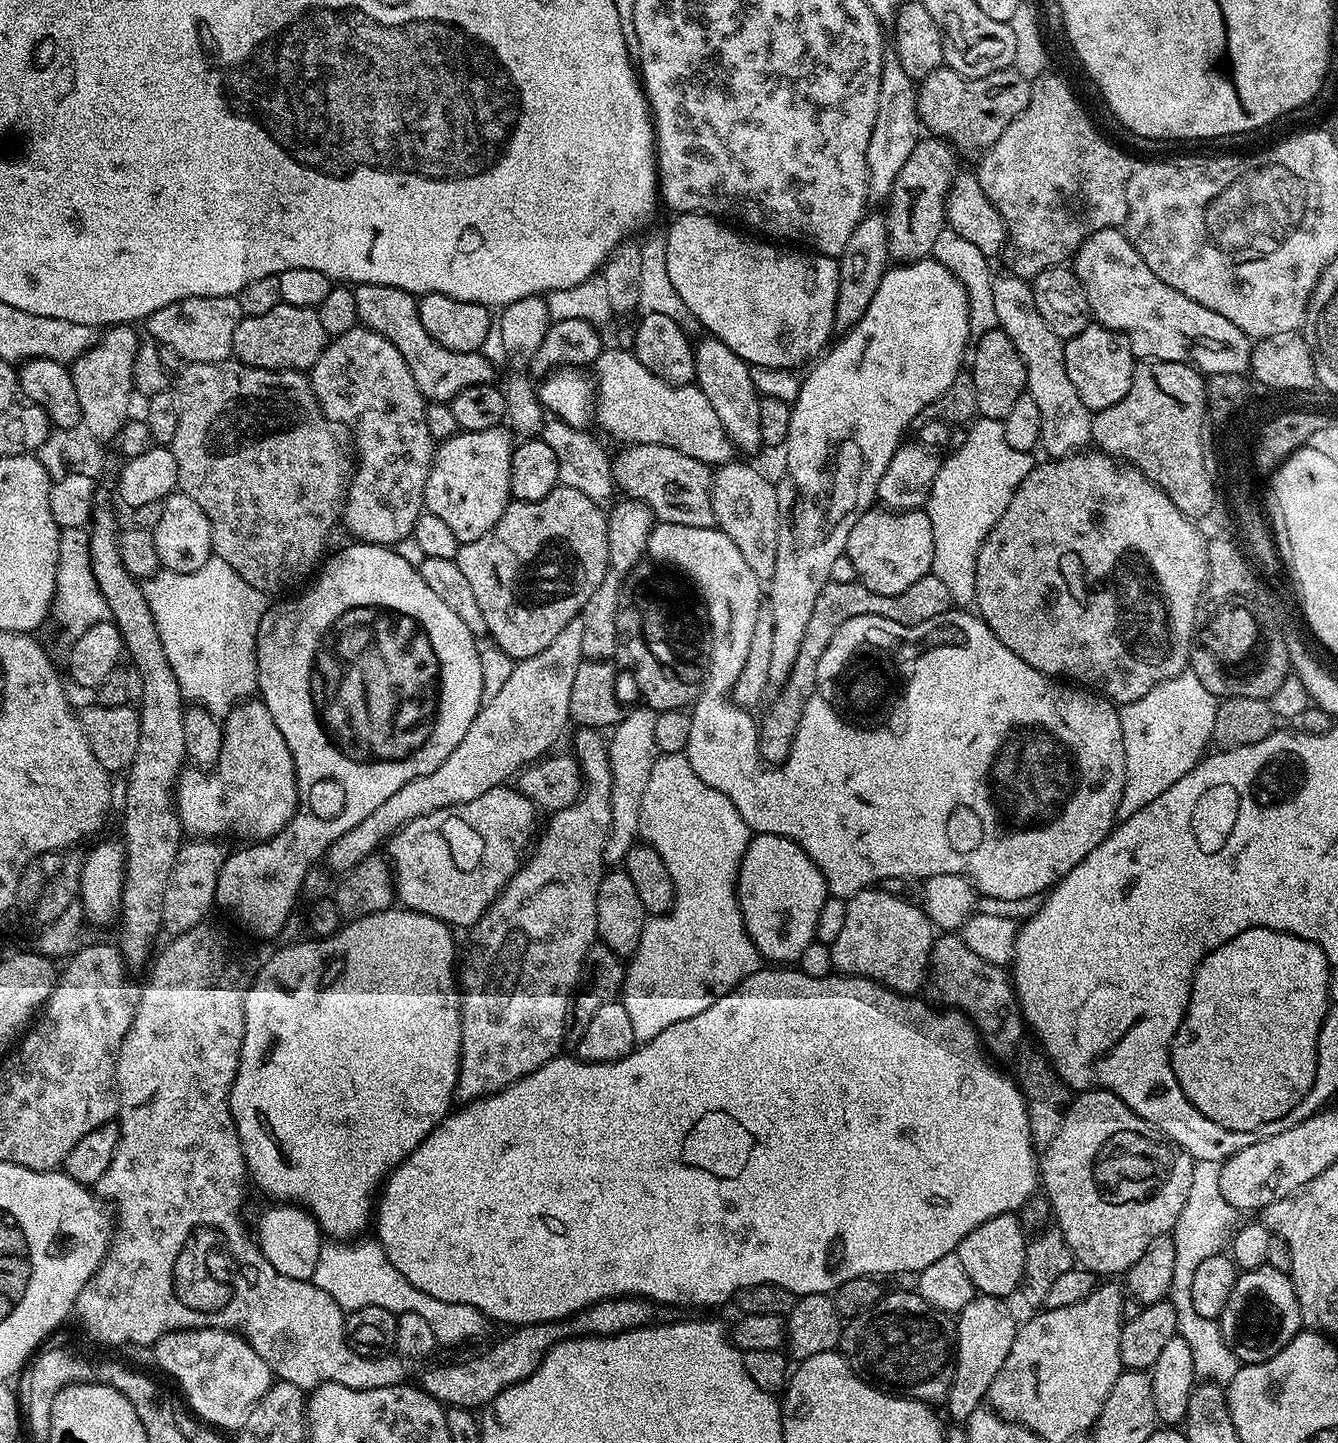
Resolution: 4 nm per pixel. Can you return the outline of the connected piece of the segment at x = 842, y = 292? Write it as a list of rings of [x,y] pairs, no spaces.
[[[864,215],[858,222],[854,234],[850,234],[850,242],[846,242],[846,250],[842,250],[838,263],[840,277],[838,278],[835,331],[843,334],[858,323],[862,314],[866,314],[866,306],[874,302],[874,294],[878,294],[878,286],[890,267],[887,219],[883,215]]]

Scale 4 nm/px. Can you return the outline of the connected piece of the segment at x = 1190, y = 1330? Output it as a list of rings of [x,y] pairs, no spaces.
[[[1197,1160],[1194,1163],[1194,1182],[1190,1182],[1190,1198],[1186,1198],[1186,1206],[1182,1206],[1182,1214],[1178,1214],[1178,1222],[1171,1230],[1174,1242],[1174,1282],[1170,1282],[1168,1299],[1178,1314],[1176,1331],[1190,1346],[1190,1354],[1194,1357],[1194,1370],[1201,1381],[1226,1386],[1238,1374],[1242,1361],[1230,1350],[1226,1338],[1220,1329],[1219,1320],[1202,1318],[1198,1310],[1194,1310],[1194,1302],[1190,1299],[1190,1285],[1194,1282],[1194,1273],[1198,1265],[1206,1258],[1221,1255],[1229,1247],[1230,1233],[1238,1222],[1238,1213],[1226,1198],[1222,1198],[1222,1189],[1218,1182],[1222,1178],[1221,1162]]]

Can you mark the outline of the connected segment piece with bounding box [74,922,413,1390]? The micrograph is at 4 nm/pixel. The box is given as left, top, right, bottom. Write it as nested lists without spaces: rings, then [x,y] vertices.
[[[205,922],[194,926],[190,930],[179,933],[168,944],[168,949],[161,954],[160,957],[155,957],[154,963],[151,965],[152,973],[148,976],[148,981],[142,984],[142,991],[140,993],[140,1003],[137,1005],[136,1018],[132,1023],[132,1028],[126,1034],[126,1038],[122,1044],[122,1050],[116,1059],[116,1094],[118,1097],[118,1123],[120,1125],[120,1141],[116,1147],[114,1158],[110,1162],[110,1166],[106,1170],[106,1174],[102,1174],[100,1181],[94,1185],[94,1191],[101,1200],[107,1202],[109,1205],[116,1204],[116,1212],[114,1208],[114,1228],[115,1232],[112,1238],[111,1245],[108,1249],[108,1254],[104,1261],[100,1264],[100,1269],[95,1272],[90,1278],[90,1282],[86,1284],[78,1294],[76,1299],[76,1307],[74,1309],[75,1319],[80,1319],[80,1324],[84,1327],[84,1332],[92,1340],[97,1340],[100,1344],[148,1344],[148,1346],[155,1345],[158,1338],[162,1338],[168,1332],[180,1332],[184,1328],[226,1328],[234,1332],[239,1332],[241,1336],[247,1340],[248,1345],[256,1351],[258,1358],[262,1358],[262,1362],[266,1362],[272,1367],[272,1374],[276,1380],[285,1380],[286,1382],[294,1382],[294,1386],[305,1390],[311,1390],[322,1386],[323,1384],[337,1384],[338,1386],[350,1386],[350,1390],[378,1390],[386,1386],[398,1386],[405,1383],[409,1379],[413,1366],[407,1359],[399,1354],[385,1354],[382,1356],[363,1356],[354,1351],[348,1345],[348,1336],[344,1333],[344,1325],[346,1323],[346,1313],[343,1308],[338,1306],[338,1302],[334,1302],[334,1298],[330,1298],[330,1294],[326,1294],[326,1290],[318,1290],[318,1286],[313,1284],[311,1280],[295,1280],[294,1278],[286,1278],[286,1274],[278,1274],[278,1270],[274,1270],[274,1266],[270,1266],[270,1262],[266,1262],[266,1258],[262,1254],[259,1244],[256,1243],[253,1233],[244,1225],[244,1216],[240,1211],[244,1208],[244,1187],[249,1187],[250,1177],[248,1175],[248,1167],[244,1161],[242,1154],[242,1146],[238,1138],[238,1130],[236,1123],[232,1117],[232,1111],[228,1105],[228,1099],[232,1093],[232,1084],[236,1081],[236,1071],[240,1065],[240,1051],[242,1050],[242,1042],[244,1041],[244,995],[248,993],[249,988],[254,983],[254,964],[248,961],[248,952],[227,932],[224,928],[219,928],[216,924]]]

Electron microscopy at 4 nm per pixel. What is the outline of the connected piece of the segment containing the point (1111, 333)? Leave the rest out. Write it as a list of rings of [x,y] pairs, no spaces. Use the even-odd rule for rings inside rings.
[[[1095,322],[1088,323],[1082,334],[1074,334],[1064,340],[1064,361],[1066,375],[1070,382],[1074,382],[1078,398],[1086,402],[1092,413],[1114,406],[1114,402],[1122,402],[1122,398],[1126,398],[1126,390],[1130,390],[1132,381],[1134,357],[1130,342],[1120,332],[1103,328]]]

